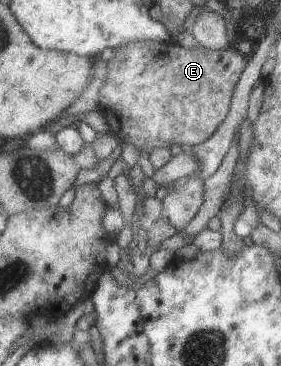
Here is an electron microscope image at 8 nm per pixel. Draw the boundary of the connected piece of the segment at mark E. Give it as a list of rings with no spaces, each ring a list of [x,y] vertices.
[[[138,41],[127,44],[126,46],[116,49],[115,59],[111,61],[111,71],[105,76],[105,81],[99,89],[99,110],[102,111],[107,123],[109,124],[110,131],[118,133],[120,136],[120,143],[115,149],[115,157],[119,157],[121,153],[121,145],[125,141],[130,141],[138,151],[148,150],[150,153],[156,147],[170,147],[173,143],[197,147],[205,143],[226,121],[226,117],[230,114],[230,109],[234,101],[234,93],[238,86],[239,80],[242,78],[243,72],[246,70],[249,62],[249,56],[243,55],[236,49],[223,49],[223,50],[210,50],[205,46],[197,45],[196,48],[185,49],[179,45],[173,45],[172,42],[157,43],[154,41]]]

